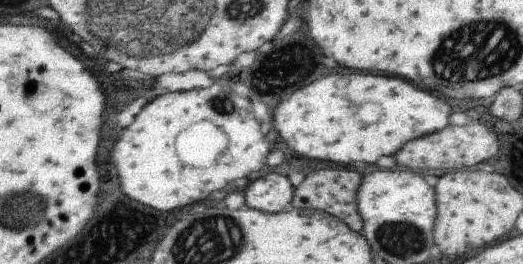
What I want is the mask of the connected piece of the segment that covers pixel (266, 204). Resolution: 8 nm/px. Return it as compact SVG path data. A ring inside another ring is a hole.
M268 173L247 186L247 206L265 212L283 212L291 208L296 188L287 176Z

